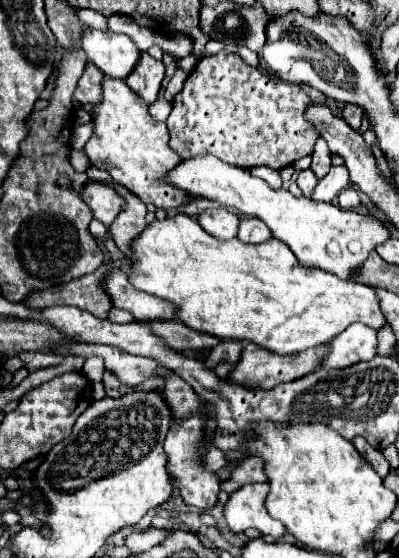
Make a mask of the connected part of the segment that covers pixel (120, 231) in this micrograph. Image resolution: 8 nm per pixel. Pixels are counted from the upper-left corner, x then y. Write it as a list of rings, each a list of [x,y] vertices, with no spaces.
[[[112,178],[108,180],[108,186],[114,188],[118,192],[118,196],[124,200],[122,212],[116,216],[116,220],[110,224],[110,232],[112,238],[116,242],[116,246],[122,250],[122,254],[130,254],[128,252],[128,244],[132,242],[132,236],[138,236],[144,226],[146,226],[146,206],[140,198],[136,198],[132,192],[128,192],[128,188],[116,184]]]

